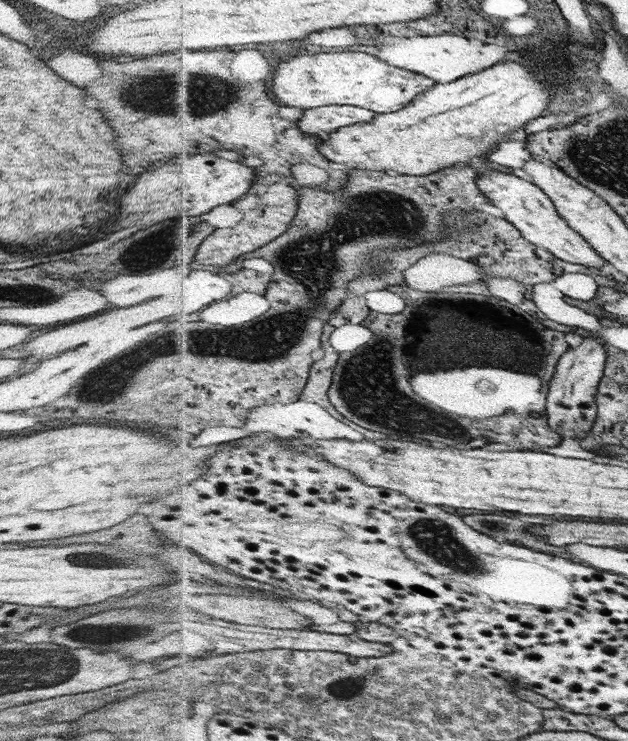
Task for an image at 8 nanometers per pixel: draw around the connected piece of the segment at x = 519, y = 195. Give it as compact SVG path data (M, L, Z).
M489 169L486 174L478 174L477 183L480 185L481 191L488 197L488 202L500 208L506 217L505 220L516 226L516 229L522 232L522 236L528 242L546 248L548 252L552 252L560 260L566 260L572 264L582 264L595 271L606 265L606 260L596 253L589 246L588 241L584 237L580 237L566 220L559 216L550 197L534 183L518 178L514 174L494 169Z

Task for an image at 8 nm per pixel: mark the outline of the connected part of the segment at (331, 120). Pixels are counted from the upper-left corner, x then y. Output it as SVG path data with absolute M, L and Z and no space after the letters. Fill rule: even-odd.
M332 105L306 110L304 116L298 120L298 124L300 128L302 128L302 130L308 134L314 134L314 136L328 138L330 137L330 134L338 132L340 128L372 121L376 115L377 113L374 112L374 110L362 108L359 106Z

